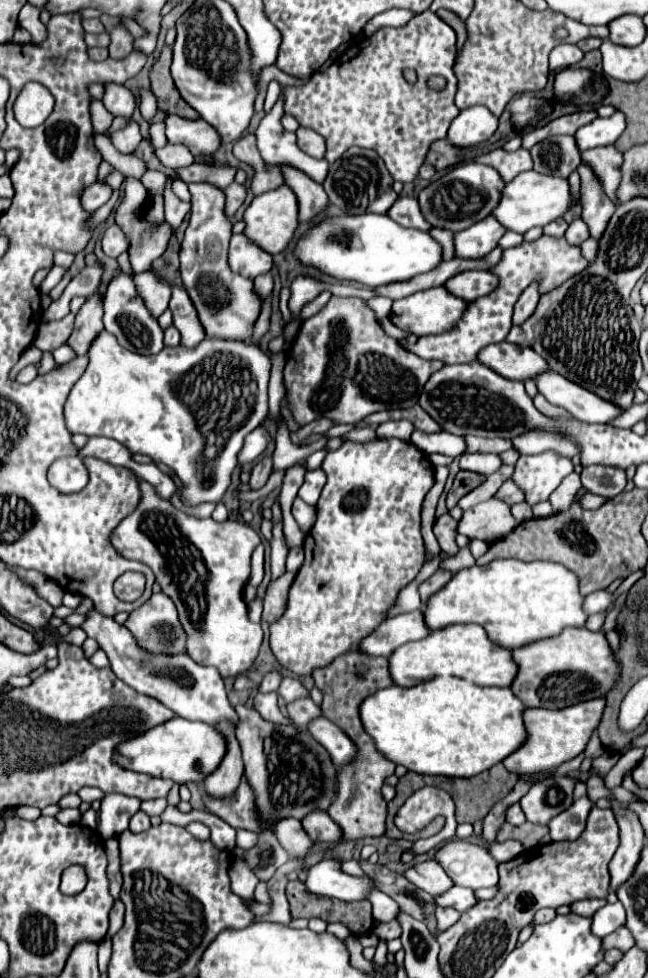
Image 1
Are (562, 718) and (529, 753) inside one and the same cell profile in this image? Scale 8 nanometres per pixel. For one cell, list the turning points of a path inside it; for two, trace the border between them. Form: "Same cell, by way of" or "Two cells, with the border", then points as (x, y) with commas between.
Same cell, by way of (550, 721)

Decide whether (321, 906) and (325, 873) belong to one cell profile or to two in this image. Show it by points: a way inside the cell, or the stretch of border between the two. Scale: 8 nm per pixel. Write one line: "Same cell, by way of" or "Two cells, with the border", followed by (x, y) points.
Two cells, with the border (304, 882), (305, 887), (307, 887), (307, 889), (311, 893), (313, 893), (313, 895), (333, 899), (340, 899), (341, 901), (346, 902), (366, 900)

